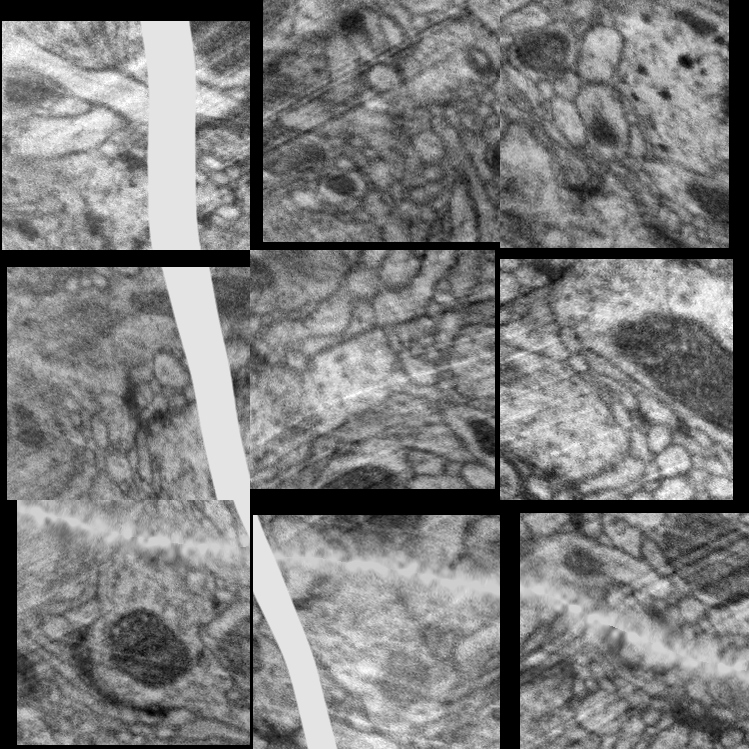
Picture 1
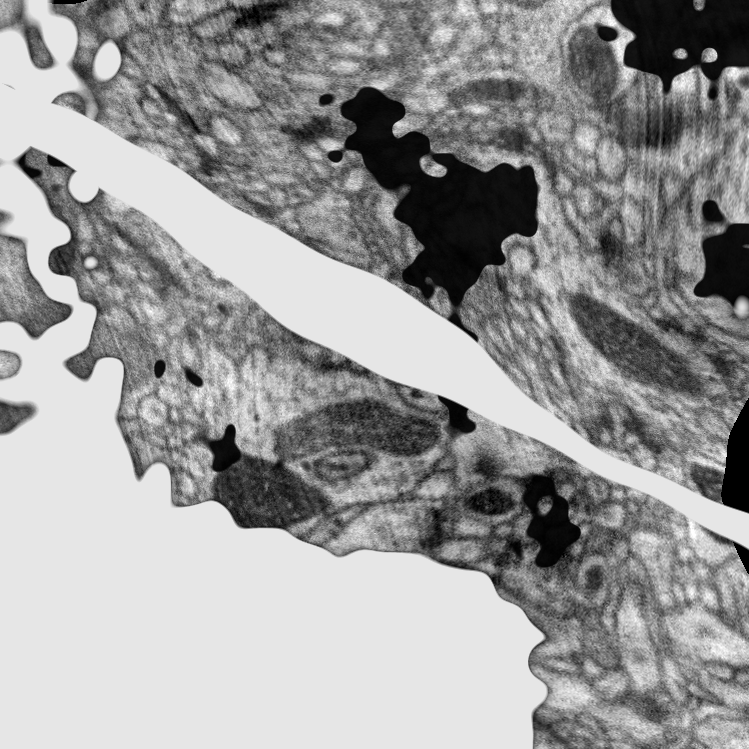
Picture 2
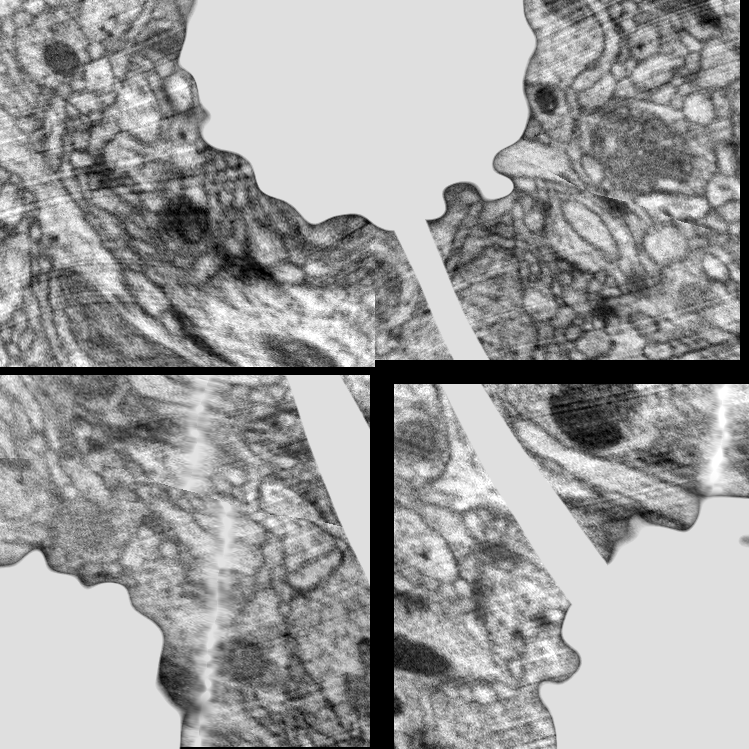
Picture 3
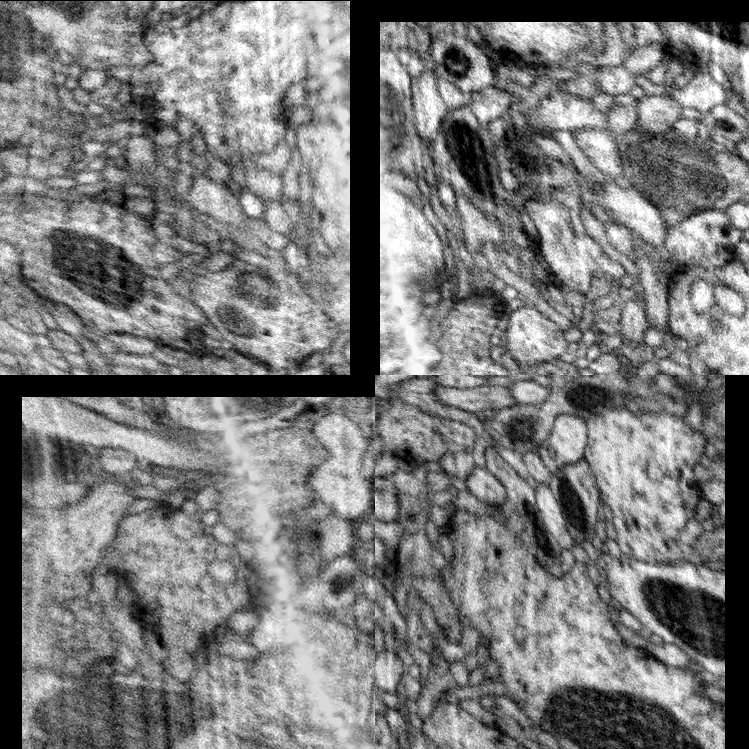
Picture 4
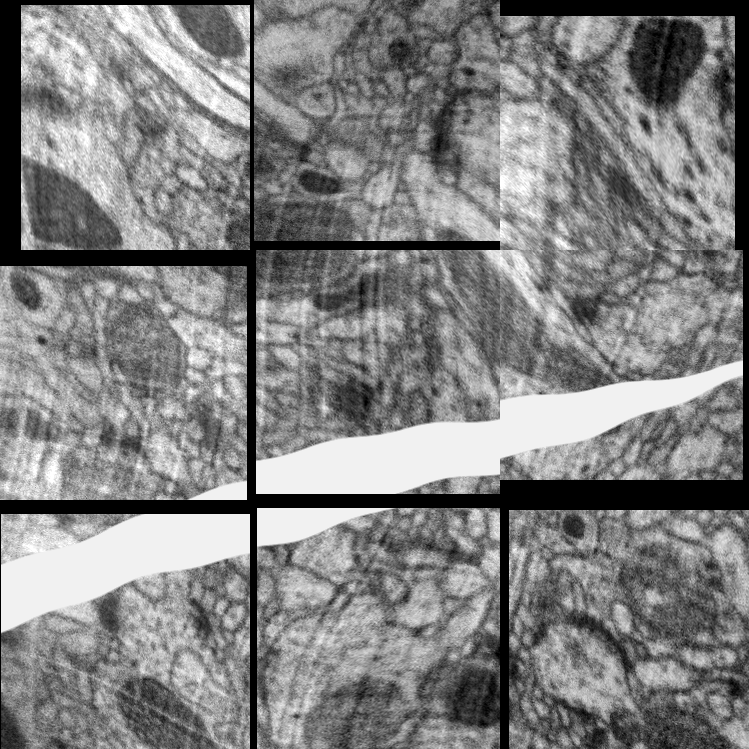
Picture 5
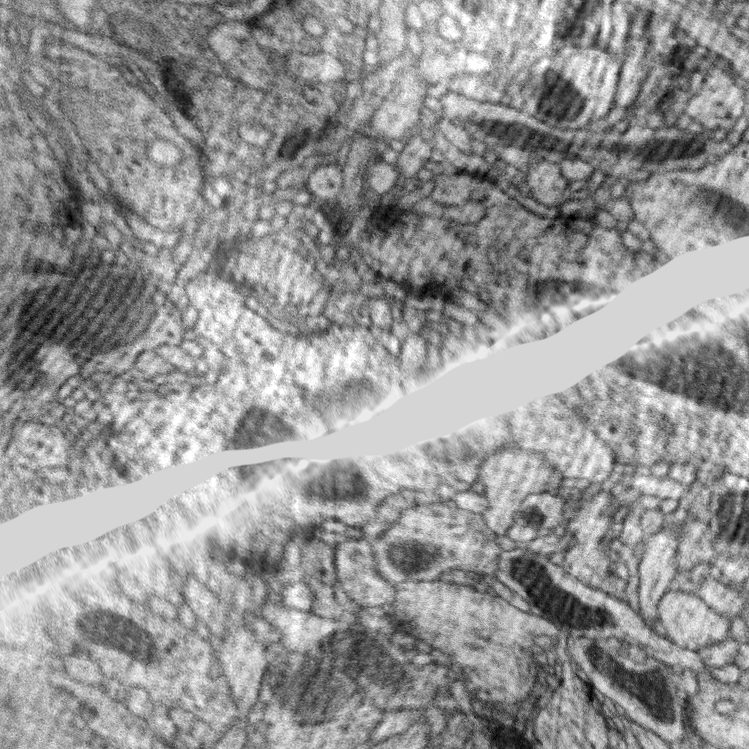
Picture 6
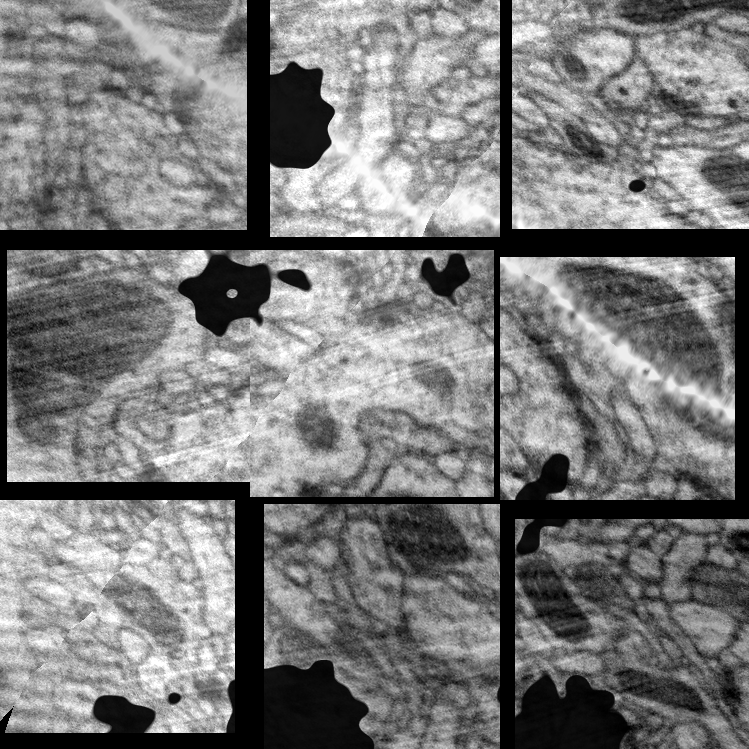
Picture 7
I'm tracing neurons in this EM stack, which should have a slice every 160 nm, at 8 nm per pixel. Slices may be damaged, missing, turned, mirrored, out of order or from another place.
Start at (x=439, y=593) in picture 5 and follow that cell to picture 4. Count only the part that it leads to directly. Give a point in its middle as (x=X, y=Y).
(x=428, y=106)

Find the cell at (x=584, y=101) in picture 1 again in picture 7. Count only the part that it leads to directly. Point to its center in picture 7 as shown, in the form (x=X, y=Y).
(x=625, y=94)

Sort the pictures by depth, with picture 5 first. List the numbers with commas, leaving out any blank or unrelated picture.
5, 3, 1, 4, 7, 6, 2

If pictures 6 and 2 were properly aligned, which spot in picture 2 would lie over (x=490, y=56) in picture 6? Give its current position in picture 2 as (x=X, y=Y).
(x=532, y=23)

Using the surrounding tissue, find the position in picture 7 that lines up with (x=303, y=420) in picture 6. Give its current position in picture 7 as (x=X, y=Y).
(x=342, y=391)

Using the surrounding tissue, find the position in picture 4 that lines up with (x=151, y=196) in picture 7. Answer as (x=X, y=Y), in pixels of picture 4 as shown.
(x=191, y=600)

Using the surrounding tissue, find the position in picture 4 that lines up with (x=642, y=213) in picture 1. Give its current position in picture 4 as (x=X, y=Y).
(x=597, y=608)

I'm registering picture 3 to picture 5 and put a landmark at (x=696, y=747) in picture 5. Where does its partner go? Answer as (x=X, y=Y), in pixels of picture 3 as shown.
(x=709, y=304)

